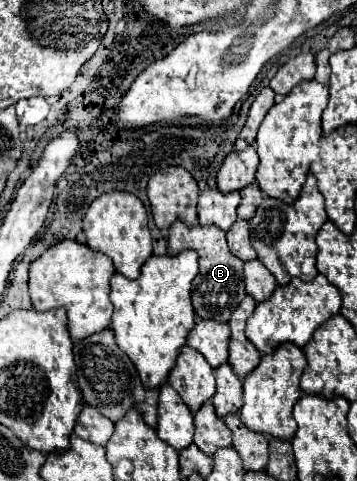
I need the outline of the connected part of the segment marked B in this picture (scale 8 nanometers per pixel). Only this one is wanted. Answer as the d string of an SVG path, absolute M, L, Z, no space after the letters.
M175 221L169 229L169 255L177 255L183 249L195 249L199 253L199 273L193 281L191 289L191 299L193 299L193 309L197 315L203 319L219 319L223 323L229 321L231 311L241 303L245 297L245 287L243 287L243 261L237 259L225 241L225 231L213 225L185 225L183 221Z

